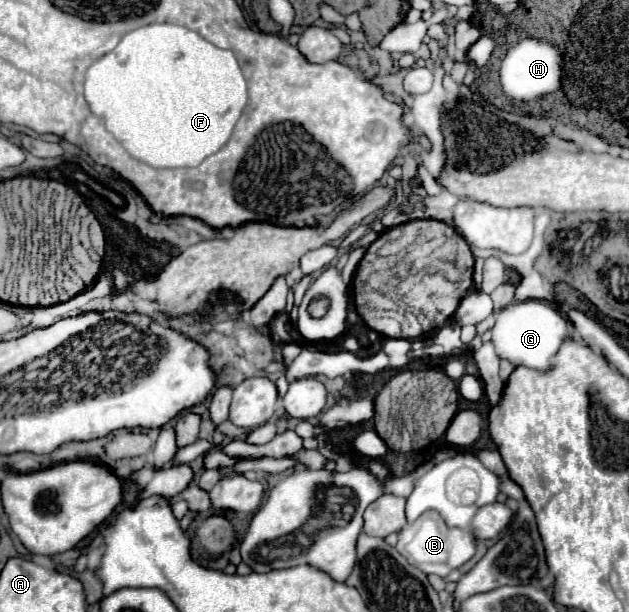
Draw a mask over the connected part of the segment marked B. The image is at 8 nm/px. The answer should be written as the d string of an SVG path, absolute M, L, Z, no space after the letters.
M433 510L421 514L413 524L407 524L399 532L399 542L397 542L399 554L405 556L409 564L417 566L425 574L439 574L439 576L447 576L451 570L471 560L475 554L475 548L477 546L475 546L475 538L471 532L445 526L445 522Z

